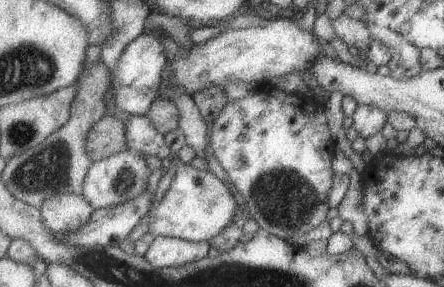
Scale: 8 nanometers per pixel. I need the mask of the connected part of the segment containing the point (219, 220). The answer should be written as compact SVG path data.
M180 164L176 178L164 198L152 208L148 216L148 234L154 236L176 237L186 241L212 241L220 232L225 232L236 221L238 204L230 188L212 172L196 170L194 166Z

